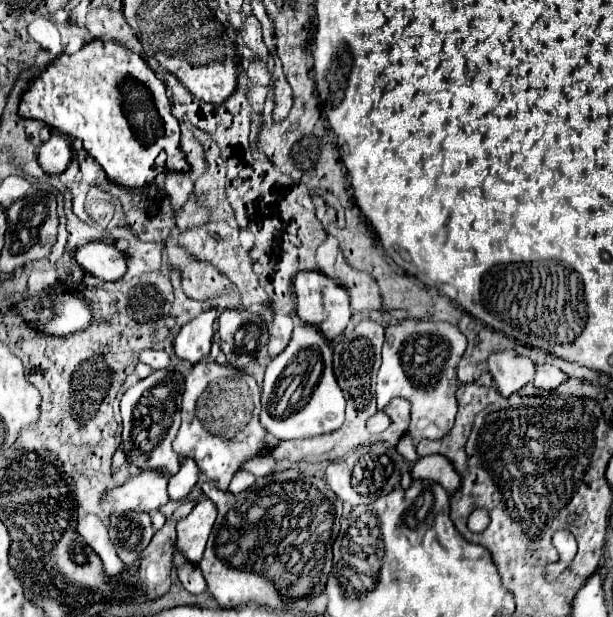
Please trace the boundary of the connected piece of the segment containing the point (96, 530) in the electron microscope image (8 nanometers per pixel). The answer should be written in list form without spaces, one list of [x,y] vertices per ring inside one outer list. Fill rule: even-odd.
[[[86,516],[78,522],[78,528],[80,536],[86,540],[86,543],[102,558],[102,564],[104,564],[104,570],[110,578],[114,576],[120,576],[124,572],[124,564],[122,560],[118,558],[118,552],[114,548],[114,542],[110,540],[108,536],[108,528],[104,526],[104,522],[98,518],[98,516]]]

